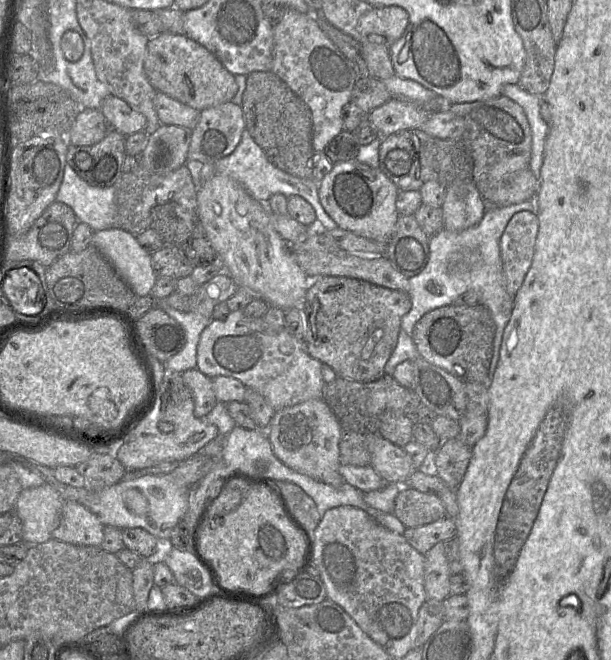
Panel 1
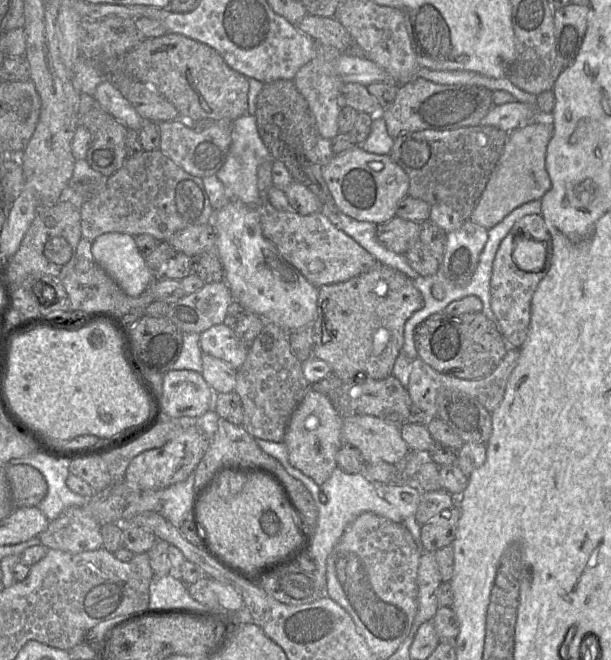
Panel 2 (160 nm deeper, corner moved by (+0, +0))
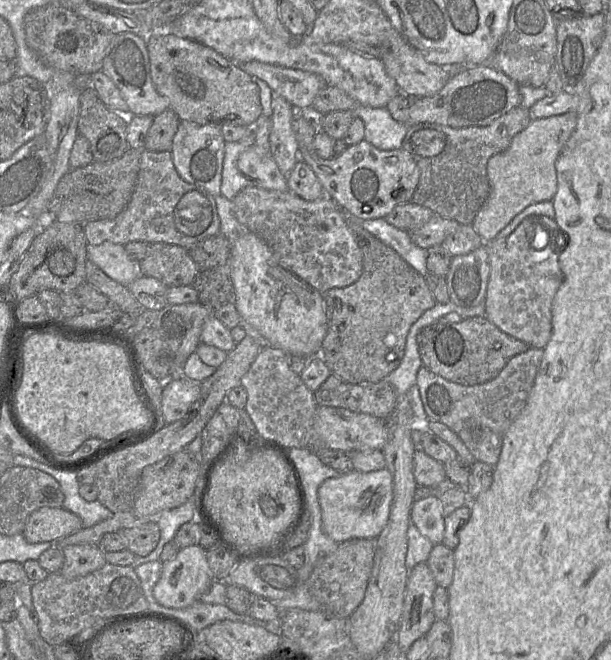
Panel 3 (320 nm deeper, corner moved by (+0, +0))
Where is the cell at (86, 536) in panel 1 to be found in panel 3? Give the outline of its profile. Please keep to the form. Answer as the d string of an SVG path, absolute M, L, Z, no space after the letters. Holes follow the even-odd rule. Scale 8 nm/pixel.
M99 544L69 545L63 553L64 564L59 572L67 579L85 576L107 563Z

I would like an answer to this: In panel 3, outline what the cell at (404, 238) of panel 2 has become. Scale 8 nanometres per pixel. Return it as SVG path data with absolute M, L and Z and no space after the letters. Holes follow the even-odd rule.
M434 214L421 227L408 232L414 244L428 249L435 245L442 245L445 238L455 232L459 225L460 223L456 220Z

